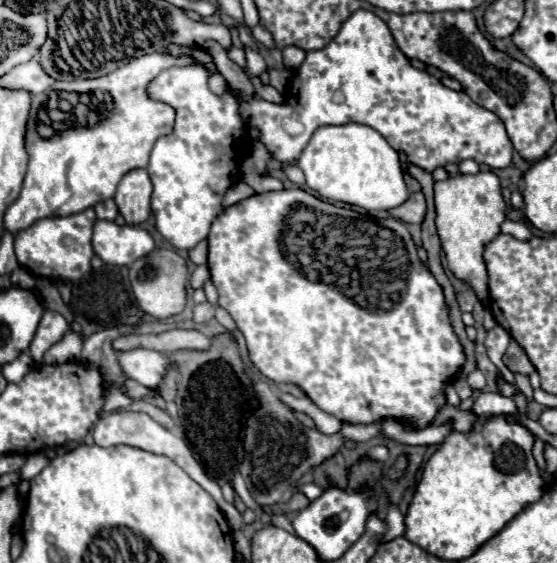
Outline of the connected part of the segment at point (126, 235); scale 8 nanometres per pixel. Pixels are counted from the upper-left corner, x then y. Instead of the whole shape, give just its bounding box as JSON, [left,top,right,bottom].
[92,221,154,265]

